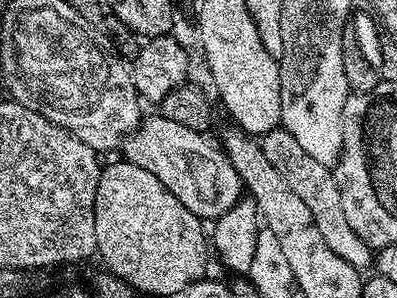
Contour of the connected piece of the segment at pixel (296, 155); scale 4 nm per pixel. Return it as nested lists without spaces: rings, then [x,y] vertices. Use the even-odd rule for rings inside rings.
[[[278,126],[261,136],[261,143],[265,150],[265,158],[273,162],[277,174],[289,182],[289,190],[309,206],[309,214],[313,214],[313,222],[317,230],[321,230],[321,238],[325,238],[325,246],[349,262],[349,266],[360,270],[370,269],[373,264],[373,250],[363,241],[354,230],[345,222],[345,214],[341,210],[341,194],[335,181],[334,171],[328,165],[317,162],[317,158],[309,158],[305,150],[301,150],[293,134],[289,134],[283,127]]]

